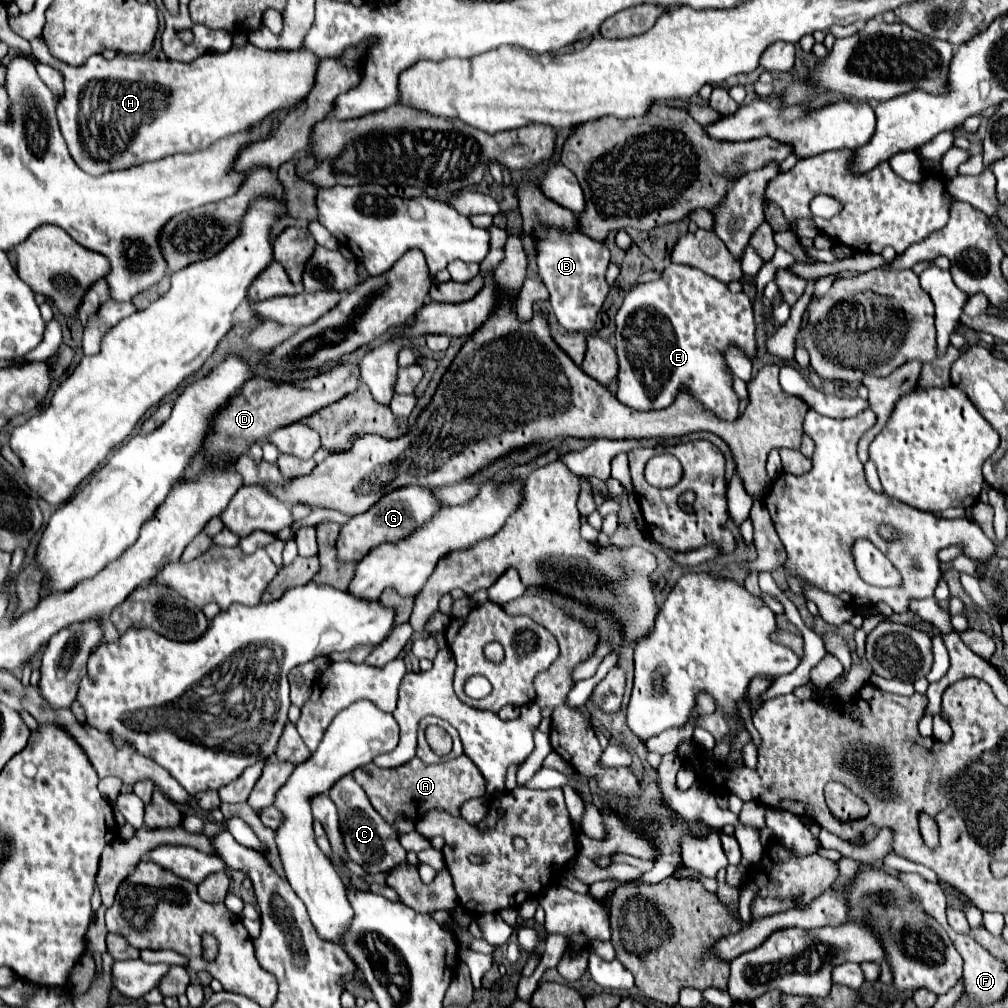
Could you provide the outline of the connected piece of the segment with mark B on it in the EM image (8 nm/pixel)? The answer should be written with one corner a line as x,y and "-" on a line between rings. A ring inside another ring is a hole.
536,228
536,236
538,272
550,292
550,304
558,322
566,330
592,330
596,316
610,290
608,282
604,280
604,272
610,262
608,248
582,232
572,232
570,236
556,230
546,232
542,228

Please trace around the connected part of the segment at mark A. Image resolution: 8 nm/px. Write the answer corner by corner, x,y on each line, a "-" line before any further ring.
418,756
398,768
378,768
376,764
360,766
352,772
354,780
364,788
374,810
390,824
396,826
396,818
422,820
432,810
444,810
452,816
460,816
460,806
472,798
484,796
484,778
468,756
452,758
446,764
424,764

